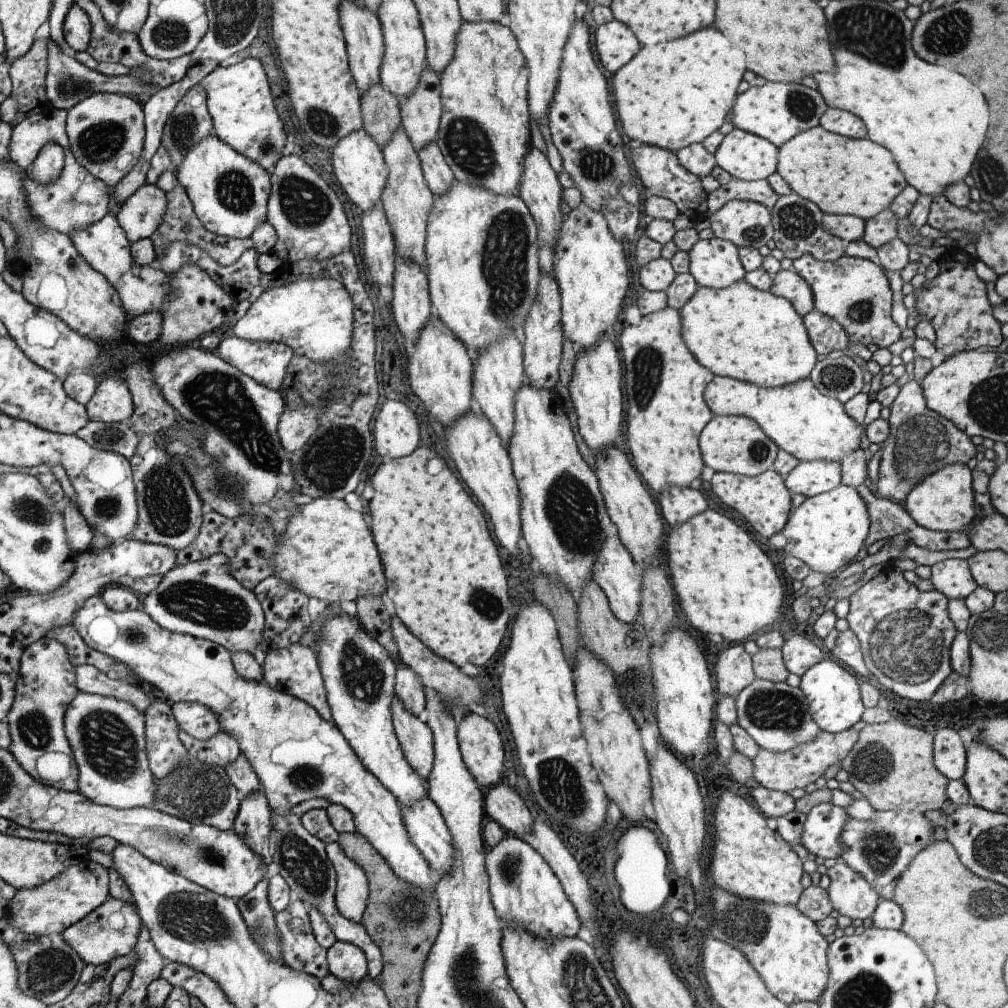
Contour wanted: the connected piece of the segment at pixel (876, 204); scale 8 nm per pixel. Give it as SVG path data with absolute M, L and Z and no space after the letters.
M815 126L779 146L777 173L794 193L813 202L823 213L856 215L864 220L889 208L907 180L892 153L870 139L853 139Z

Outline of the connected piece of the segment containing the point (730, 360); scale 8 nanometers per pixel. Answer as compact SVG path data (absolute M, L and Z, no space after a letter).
M745 279L723 289L699 285L679 313L688 350L715 375L776 388L805 379L816 366L818 353L793 304L750 286Z

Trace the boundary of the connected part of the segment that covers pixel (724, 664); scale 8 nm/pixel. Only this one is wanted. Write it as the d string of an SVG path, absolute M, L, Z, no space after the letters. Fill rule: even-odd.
M734 643L718 656L714 668L716 688L720 695L736 697L756 678L751 654L743 643Z

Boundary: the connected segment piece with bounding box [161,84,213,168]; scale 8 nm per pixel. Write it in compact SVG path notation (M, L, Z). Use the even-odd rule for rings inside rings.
M198 84L188 89L177 108L165 122L161 146L165 146L174 168L183 161L184 155L208 133L213 132L213 120L207 107L207 92Z

